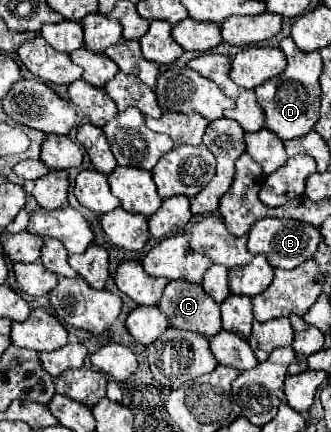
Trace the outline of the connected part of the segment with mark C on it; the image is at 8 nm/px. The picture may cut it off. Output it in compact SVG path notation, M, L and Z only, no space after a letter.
M186 280L168 282L158 308L166 312L174 328L192 330L206 338L212 338L222 330L220 306L202 290L200 284Z

